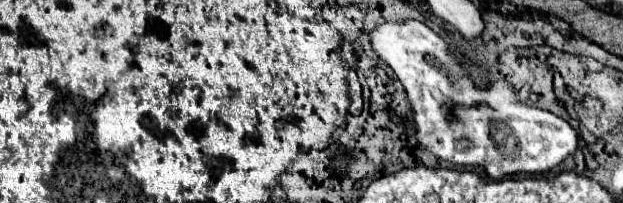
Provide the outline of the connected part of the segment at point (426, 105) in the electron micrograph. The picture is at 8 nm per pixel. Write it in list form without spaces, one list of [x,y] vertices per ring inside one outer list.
[[[415,19],[385,21],[369,33],[369,41],[377,57],[395,71],[401,85],[405,87],[411,109],[415,113],[417,141],[441,161],[449,161],[457,167],[481,167],[489,179],[499,181],[501,175],[547,173],[577,151],[579,147],[577,129],[569,121],[561,119],[551,111],[532,109],[519,99],[509,82],[497,80],[489,89],[483,91],[475,89],[471,79],[459,67],[459,63],[449,55],[449,45],[425,23]]]

